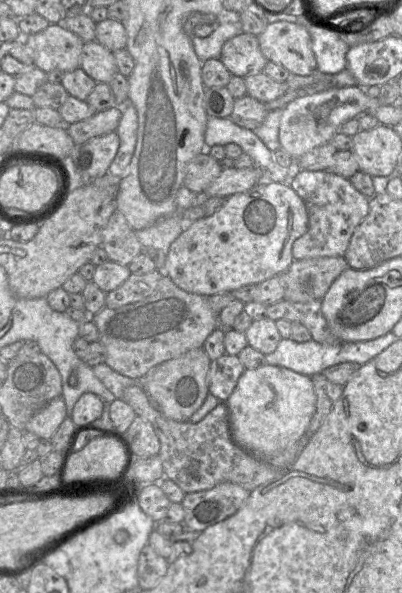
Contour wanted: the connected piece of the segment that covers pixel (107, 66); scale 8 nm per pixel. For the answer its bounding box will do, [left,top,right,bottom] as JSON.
[80,40,118,83]

